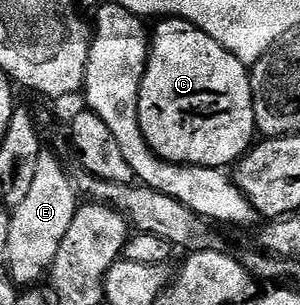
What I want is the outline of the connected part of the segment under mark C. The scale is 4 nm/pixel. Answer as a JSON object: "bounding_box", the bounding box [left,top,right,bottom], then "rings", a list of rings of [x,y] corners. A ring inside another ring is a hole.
{"bounding_box":[139,18,257,168],"rings":[[[162,18],[156,23],[157,27],[151,30],[151,45],[149,48],[149,63],[143,76],[143,84],[139,88],[139,128],[143,128],[143,136],[147,144],[161,158],[166,158],[169,162],[175,162],[182,166],[216,166],[218,168],[229,168],[238,160],[249,153],[255,142],[257,134],[257,125],[255,124],[255,104],[253,103],[253,93],[251,92],[251,80],[249,79],[251,70],[244,62],[240,62],[223,44],[211,40],[207,32],[197,30],[195,24],[191,24],[185,18]]]}

